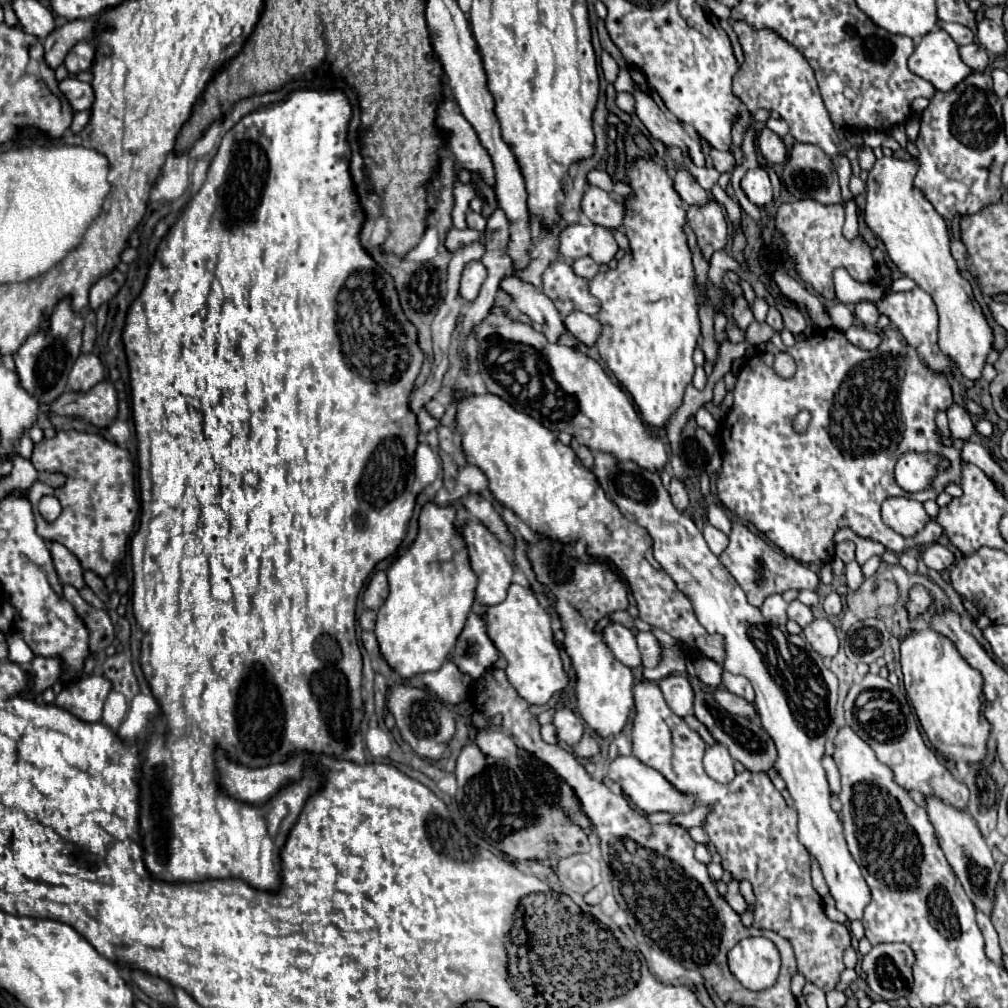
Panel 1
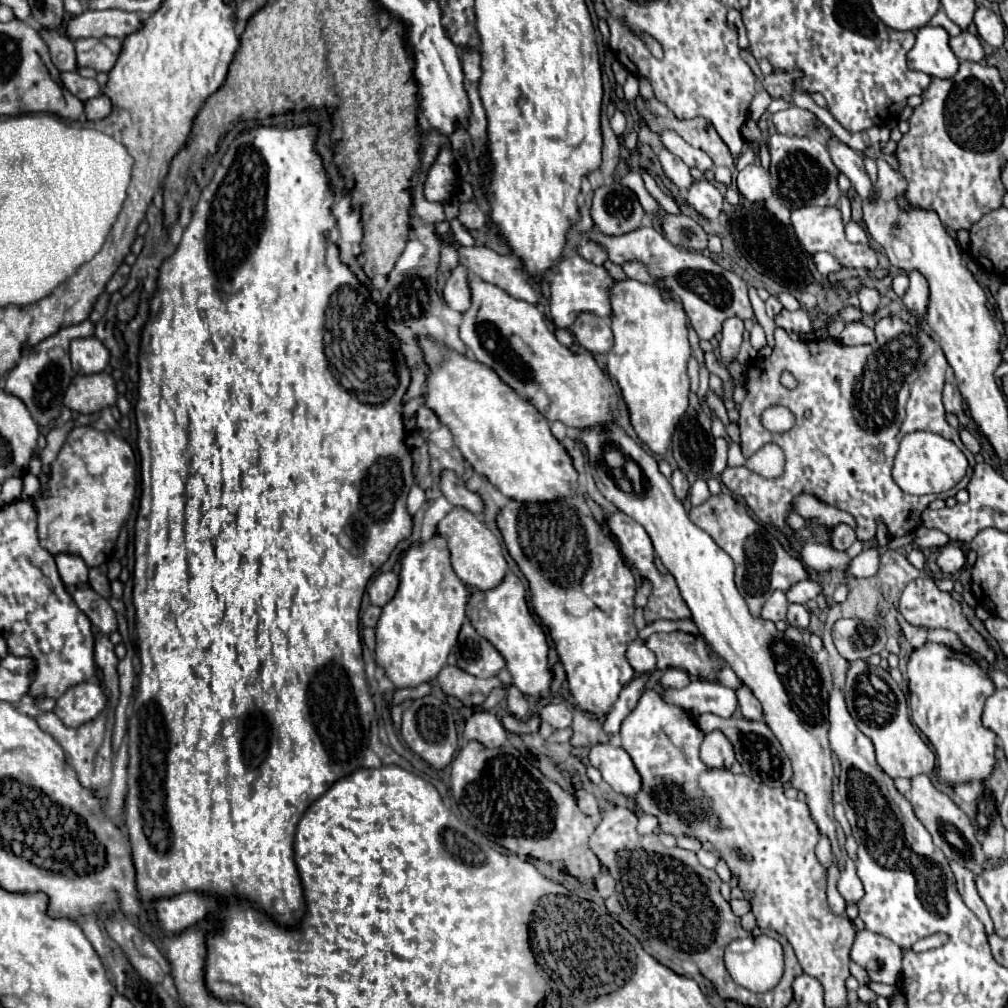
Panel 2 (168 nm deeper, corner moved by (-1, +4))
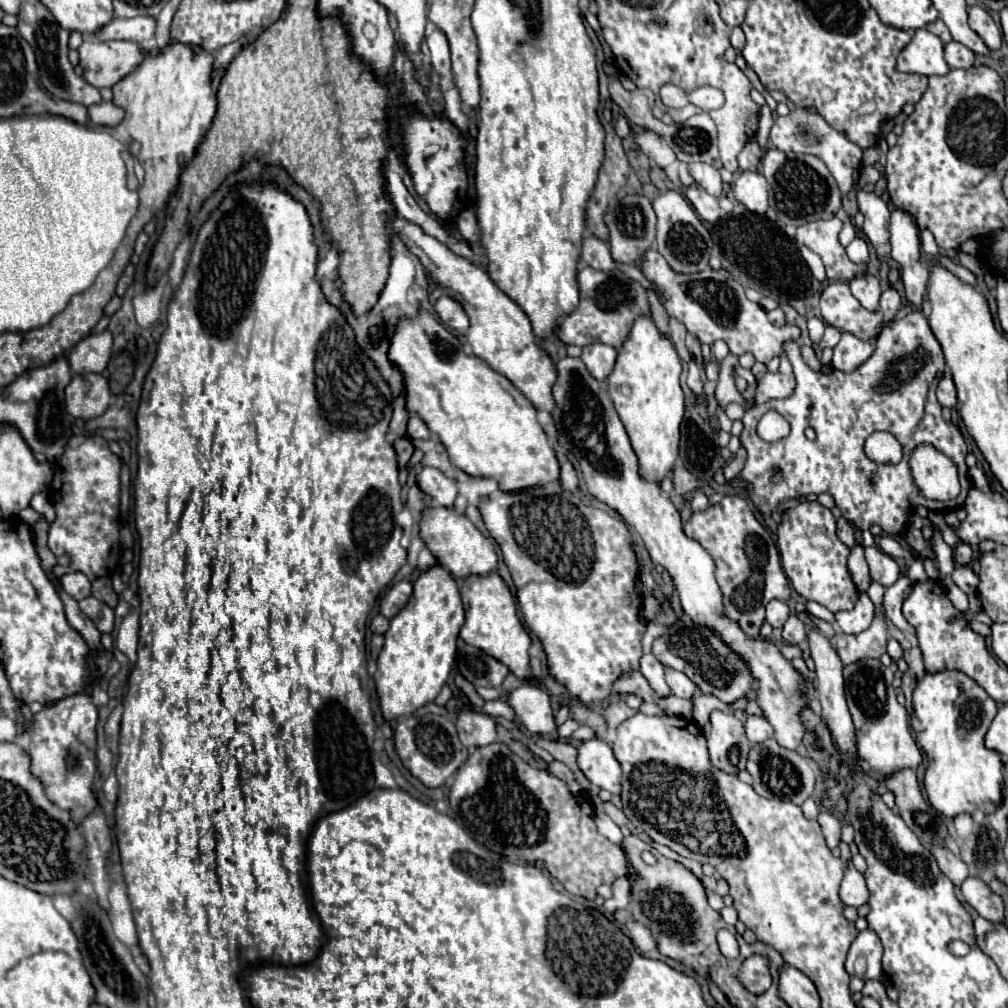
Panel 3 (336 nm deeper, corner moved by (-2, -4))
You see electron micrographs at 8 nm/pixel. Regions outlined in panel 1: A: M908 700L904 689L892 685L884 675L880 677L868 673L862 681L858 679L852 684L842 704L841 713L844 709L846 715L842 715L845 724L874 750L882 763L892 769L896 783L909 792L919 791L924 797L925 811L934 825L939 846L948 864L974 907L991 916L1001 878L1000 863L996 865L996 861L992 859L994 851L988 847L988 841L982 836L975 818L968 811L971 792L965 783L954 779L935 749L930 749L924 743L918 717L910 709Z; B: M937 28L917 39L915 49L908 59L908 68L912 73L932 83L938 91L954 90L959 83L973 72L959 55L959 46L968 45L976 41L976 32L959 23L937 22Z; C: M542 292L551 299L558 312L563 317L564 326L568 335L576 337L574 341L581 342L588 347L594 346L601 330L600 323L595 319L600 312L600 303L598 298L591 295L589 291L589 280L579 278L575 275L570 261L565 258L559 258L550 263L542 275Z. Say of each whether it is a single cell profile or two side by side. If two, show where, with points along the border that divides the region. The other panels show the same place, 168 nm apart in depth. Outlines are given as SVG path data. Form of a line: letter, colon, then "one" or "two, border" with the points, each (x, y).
A: two, border (924, 798), (928, 796), (939, 798), (949, 806), (967, 811)
B: two, border (938, 27), (944, 30), (959, 45)
C: two, border (594, 316), (580, 310), (573, 310), (563, 318)

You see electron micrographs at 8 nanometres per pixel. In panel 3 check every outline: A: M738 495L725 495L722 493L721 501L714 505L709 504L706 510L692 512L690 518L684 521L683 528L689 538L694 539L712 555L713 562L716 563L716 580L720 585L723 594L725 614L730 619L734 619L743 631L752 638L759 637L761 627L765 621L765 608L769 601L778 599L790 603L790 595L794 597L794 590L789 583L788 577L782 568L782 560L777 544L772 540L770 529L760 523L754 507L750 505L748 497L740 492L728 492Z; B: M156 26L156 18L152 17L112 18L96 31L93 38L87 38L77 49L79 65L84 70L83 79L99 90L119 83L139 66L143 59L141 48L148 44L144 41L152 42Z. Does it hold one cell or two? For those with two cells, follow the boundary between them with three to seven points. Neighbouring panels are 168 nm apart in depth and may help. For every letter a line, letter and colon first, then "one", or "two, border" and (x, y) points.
A: one
B: two, border (93, 38), (101, 41), (109, 39), (130, 40), (138, 42), (142, 46)

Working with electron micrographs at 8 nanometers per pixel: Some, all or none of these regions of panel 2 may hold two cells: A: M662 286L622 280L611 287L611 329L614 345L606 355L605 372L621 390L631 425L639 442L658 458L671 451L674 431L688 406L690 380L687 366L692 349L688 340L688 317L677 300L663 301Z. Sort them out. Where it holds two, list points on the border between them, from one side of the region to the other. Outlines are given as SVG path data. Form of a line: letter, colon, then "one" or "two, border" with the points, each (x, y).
A: one

